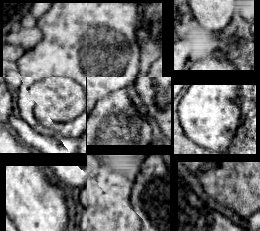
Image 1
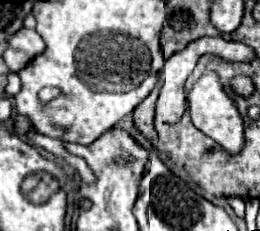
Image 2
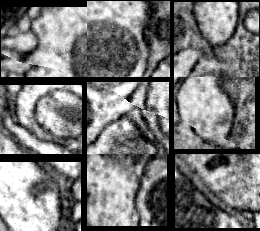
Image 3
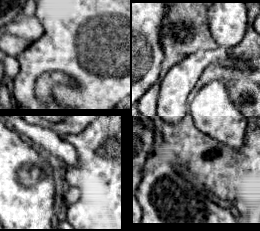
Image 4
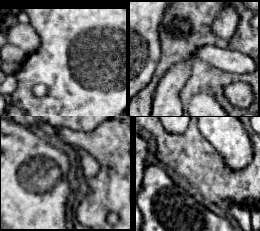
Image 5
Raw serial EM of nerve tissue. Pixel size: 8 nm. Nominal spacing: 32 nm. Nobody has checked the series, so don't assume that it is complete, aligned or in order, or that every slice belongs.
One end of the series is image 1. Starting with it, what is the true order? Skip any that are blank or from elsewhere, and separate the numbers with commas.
1, 3, 4, 2, 5

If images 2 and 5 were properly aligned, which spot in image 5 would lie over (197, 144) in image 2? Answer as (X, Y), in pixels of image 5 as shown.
(202, 154)

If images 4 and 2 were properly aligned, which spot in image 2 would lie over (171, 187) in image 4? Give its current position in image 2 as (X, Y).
(168, 186)

